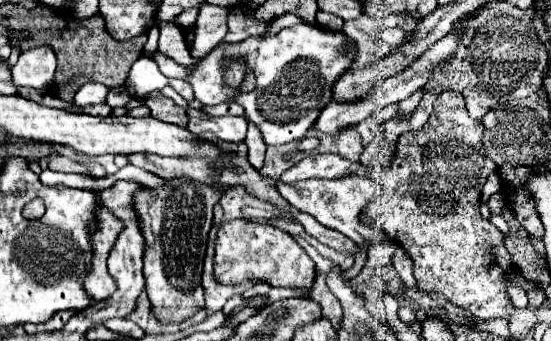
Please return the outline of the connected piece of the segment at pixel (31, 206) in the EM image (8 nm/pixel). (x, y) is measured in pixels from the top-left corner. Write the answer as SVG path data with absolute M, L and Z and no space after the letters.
M34 199L29 202L23 209L25 219L39 219L45 213L45 206L40 199Z

